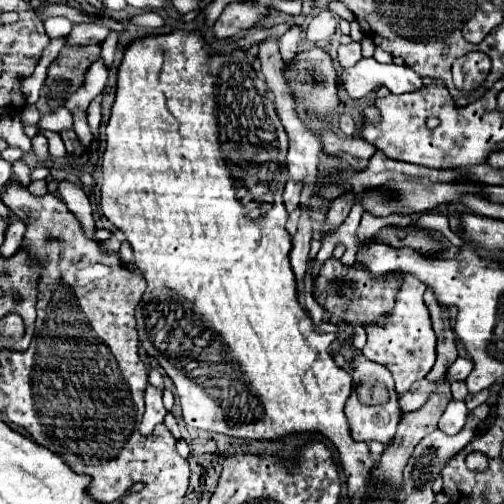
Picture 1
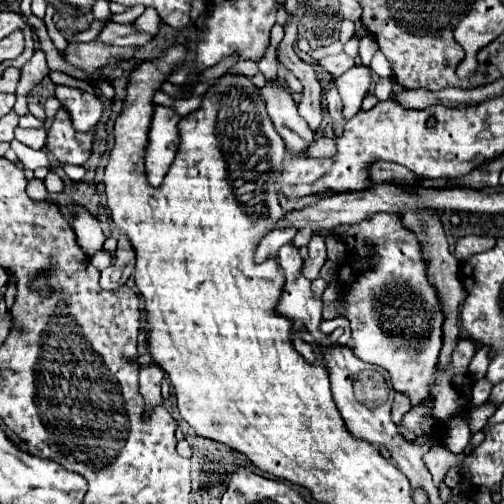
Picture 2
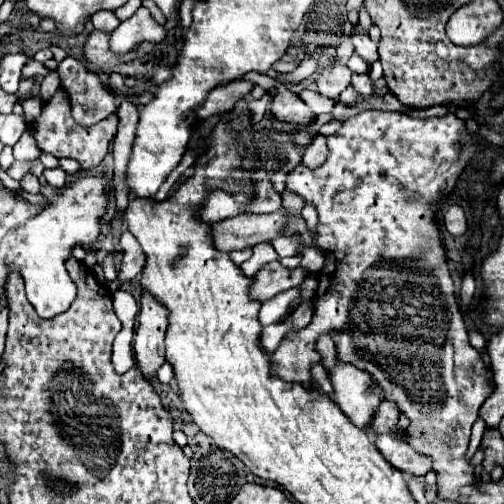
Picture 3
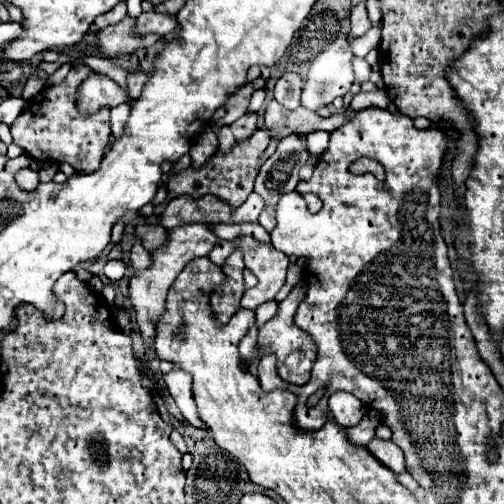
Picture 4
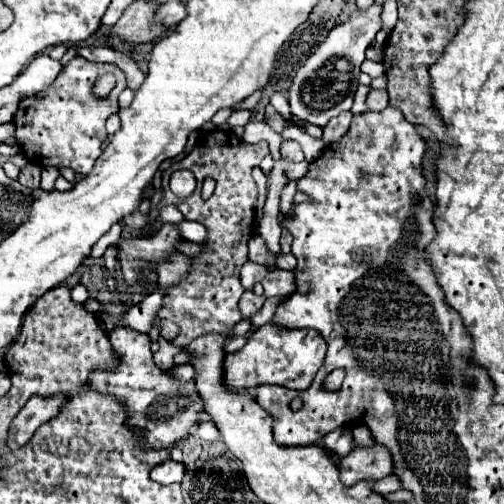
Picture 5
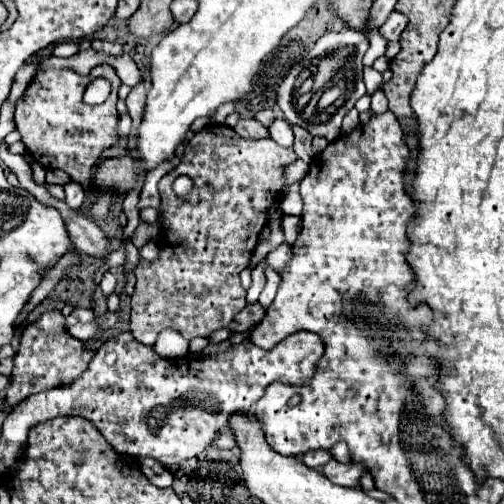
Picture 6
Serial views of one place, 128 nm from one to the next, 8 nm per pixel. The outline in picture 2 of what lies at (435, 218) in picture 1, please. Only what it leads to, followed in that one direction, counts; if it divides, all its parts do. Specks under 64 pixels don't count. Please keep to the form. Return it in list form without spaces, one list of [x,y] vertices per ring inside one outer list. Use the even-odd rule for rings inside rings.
[[[464,236],[456,242],[456,250],[454,250],[454,256],[464,262],[470,254],[476,254],[476,252],[484,252],[484,250],[490,250],[492,246],[496,244],[494,238],[488,238],[488,236]]]

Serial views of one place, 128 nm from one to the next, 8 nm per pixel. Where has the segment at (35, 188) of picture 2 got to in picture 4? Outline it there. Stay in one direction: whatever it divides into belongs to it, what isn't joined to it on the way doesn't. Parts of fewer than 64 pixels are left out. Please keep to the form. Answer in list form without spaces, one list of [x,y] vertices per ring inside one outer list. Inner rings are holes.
[[[22,168],[20,172],[16,172],[16,182],[18,186],[22,186],[26,192],[34,190],[38,184],[38,172],[30,170],[30,168]]]

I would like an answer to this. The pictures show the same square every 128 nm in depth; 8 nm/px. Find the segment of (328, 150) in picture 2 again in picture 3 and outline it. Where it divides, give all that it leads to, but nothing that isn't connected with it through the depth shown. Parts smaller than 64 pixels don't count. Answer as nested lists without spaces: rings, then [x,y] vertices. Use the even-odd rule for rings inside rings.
[[[318,134],[312,144],[306,148],[304,156],[302,156],[302,162],[308,166],[308,168],[316,168],[320,166],[328,156],[328,146],[326,146],[326,136]]]

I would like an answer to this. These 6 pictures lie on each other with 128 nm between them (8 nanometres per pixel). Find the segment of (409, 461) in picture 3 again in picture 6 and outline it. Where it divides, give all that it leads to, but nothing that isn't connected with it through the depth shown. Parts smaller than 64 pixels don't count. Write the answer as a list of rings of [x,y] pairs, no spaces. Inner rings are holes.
[[[330,460],[324,464],[322,472],[338,486],[360,486],[360,476],[366,472],[366,466],[360,462],[342,464],[338,460]]]

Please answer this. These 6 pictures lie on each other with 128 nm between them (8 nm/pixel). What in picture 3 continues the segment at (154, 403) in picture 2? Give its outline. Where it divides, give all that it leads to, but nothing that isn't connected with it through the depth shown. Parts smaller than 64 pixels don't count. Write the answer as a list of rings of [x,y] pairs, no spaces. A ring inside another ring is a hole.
[[[142,294],[142,306],[138,314],[138,328],[134,332],[134,354],[138,370],[150,380],[166,362],[164,358],[164,332],[166,332],[166,308]]]

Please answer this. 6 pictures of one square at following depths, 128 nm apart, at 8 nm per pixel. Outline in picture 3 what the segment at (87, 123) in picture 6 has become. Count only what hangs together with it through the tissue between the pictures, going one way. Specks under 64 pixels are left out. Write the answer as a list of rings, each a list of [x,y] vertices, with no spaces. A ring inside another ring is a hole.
[[[58,90],[56,96],[50,102],[44,104],[42,116],[34,122],[38,148],[44,150],[44,152],[50,152],[56,158],[74,158],[74,160],[78,160],[82,170],[90,170],[90,168],[98,166],[104,160],[106,150],[108,150],[108,142],[116,134],[116,126],[118,126],[116,116],[108,116],[96,126],[80,126],[80,124],[76,124],[72,114],[70,114],[68,96],[64,96],[62,90]]]

